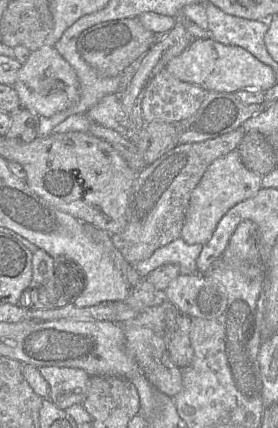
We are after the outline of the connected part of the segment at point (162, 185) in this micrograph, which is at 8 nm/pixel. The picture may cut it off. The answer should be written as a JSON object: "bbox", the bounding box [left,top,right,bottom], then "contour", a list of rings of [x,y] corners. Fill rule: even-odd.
{"bbox":[111,127,245,264],"contour":[[[239,127],[203,142],[178,144],[137,172],[126,212],[126,228],[111,236],[116,248],[130,264],[149,258],[159,247],[181,237],[193,189],[208,166],[215,159],[237,149],[244,135],[245,131]]]}

